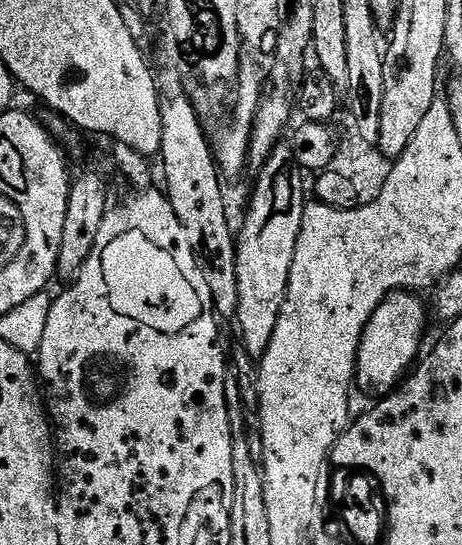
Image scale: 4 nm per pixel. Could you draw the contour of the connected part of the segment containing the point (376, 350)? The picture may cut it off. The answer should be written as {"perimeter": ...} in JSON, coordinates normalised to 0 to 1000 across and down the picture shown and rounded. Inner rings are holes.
{"perimeter":[[[857,534],[816,567],[781,622],[777,655],[768,664],[768,703],[799,717],[838,717],[892,655],[909,657],[907,633],[916,626],[916,606],[924,600],[929,571],[916,565],[905,539]]]}

